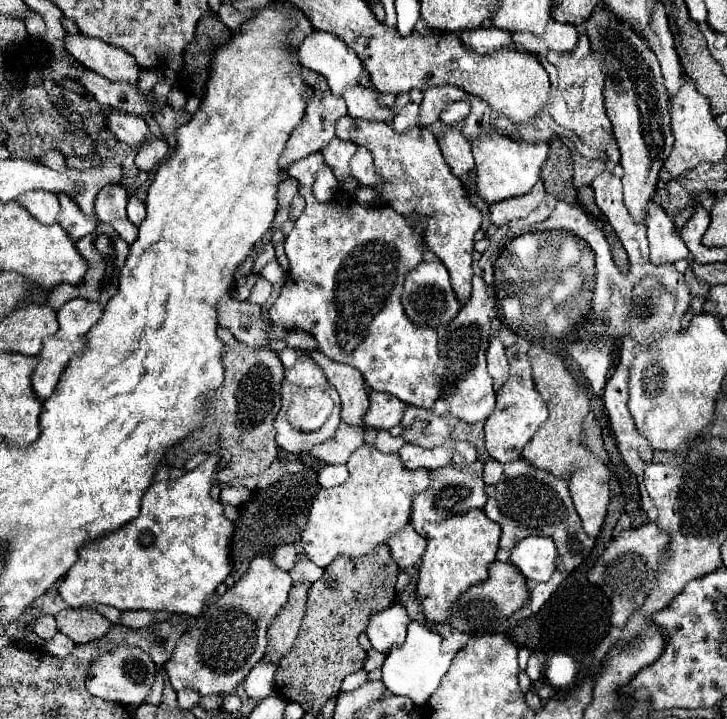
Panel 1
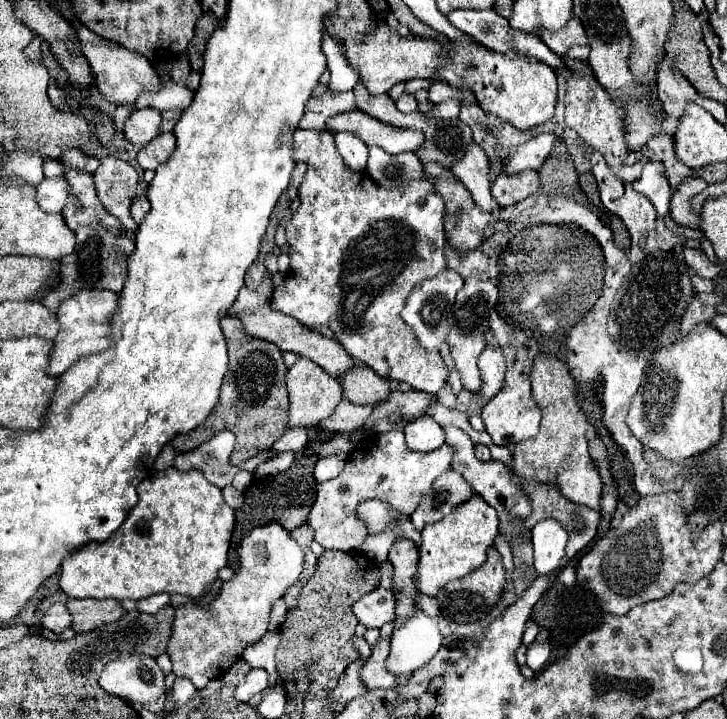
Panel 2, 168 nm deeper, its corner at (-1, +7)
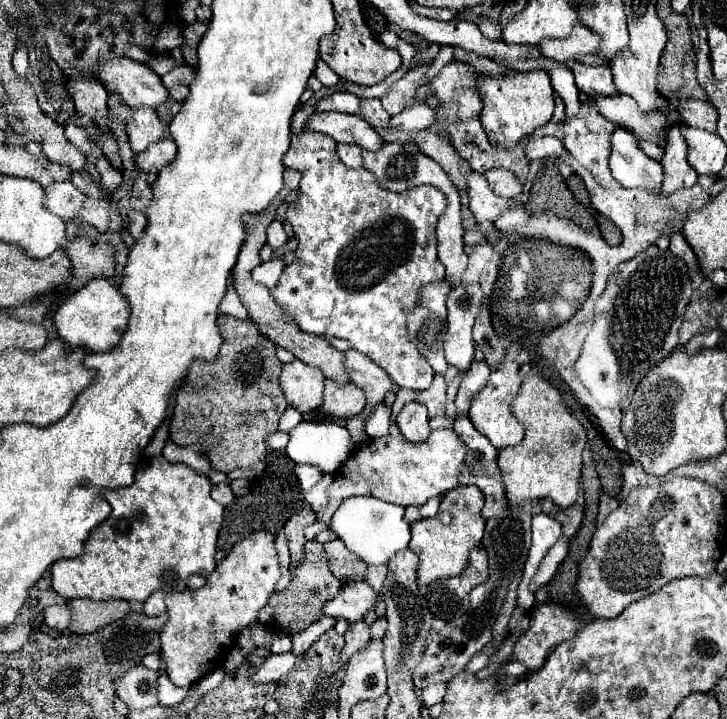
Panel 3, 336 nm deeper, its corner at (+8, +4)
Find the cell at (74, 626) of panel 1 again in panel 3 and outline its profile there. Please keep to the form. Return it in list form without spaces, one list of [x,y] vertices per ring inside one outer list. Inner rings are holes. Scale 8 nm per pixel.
[[[73,599],[69,601],[73,621],[69,629],[73,633],[93,633],[117,619],[123,619],[129,613],[127,601],[91,601],[91,599]]]

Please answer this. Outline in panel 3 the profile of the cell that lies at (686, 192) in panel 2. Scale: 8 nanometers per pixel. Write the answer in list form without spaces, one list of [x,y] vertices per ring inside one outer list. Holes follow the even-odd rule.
[[[661,115],[661,123],[657,125],[657,129],[665,133],[665,155],[661,159],[665,179],[661,191],[671,193],[681,187],[693,187],[699,175],[687,163],[687,143],[681,135],[681,123],[669,121],[667,115]]]

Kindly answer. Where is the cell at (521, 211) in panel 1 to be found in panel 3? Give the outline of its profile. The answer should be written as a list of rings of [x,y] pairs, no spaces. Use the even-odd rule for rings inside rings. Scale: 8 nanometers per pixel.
[[[489,169],[485,173],[491,189],[499,195],[499,197],[505,197],[505,199],[511,199],[511,197],[517,197],[521,193],[521,183],[517,181],[517,177],[507,171],[507,169]]]

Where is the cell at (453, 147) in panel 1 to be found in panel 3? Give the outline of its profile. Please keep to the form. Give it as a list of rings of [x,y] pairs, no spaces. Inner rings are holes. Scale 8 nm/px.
[[[475,171],[469,173],[467,187],[469,187],[469,209],[473,211],[477,223],[483,221],[493,223],[505,209],[509,209],[509,201],[495,195],[481,173]]]

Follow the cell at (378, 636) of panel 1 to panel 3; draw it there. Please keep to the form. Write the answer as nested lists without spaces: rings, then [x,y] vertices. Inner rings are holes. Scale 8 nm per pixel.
[[[365,581],[345,583],[337,597],[325,603],[323,613],[331,617],[345,617],[347,621],[359,621],[365,617],[367,609],[375,607],[377,593]]]

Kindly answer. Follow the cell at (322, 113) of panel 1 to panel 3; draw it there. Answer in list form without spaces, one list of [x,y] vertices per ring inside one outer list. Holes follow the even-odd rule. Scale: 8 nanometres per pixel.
[[[335,91],[333,95],[321,99],[315,103],[315,111],[339,111],[339,113],[353,113],[353,115],[361,115],[361,107],[359,107],[361,99],[349,91]]]

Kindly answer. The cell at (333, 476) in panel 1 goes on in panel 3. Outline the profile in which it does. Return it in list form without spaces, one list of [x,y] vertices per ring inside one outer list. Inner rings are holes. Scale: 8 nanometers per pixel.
[[[295,465],[293,471],[295,471],[295,477],[297,477],[301,491],[309,491],[323,477],[323,471],[313,465]]]

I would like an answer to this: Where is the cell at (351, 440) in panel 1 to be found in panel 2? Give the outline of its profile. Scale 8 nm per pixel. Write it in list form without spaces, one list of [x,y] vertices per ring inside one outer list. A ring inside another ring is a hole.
[[[342,400],[342,404],[338,404],[334,416],[330,416],[330,420],[324,420],[320,426],[322,426],[322,430],[326,430],[330,434],[352,436],[356,430],[360,430],[364,426],[364,422],[368,420],[370,414],[372,414],[372,408],[350,404],[350,400]]]

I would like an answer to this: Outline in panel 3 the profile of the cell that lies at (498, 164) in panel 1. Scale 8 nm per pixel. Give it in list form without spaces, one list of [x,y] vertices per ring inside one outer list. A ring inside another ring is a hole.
[[[531,137],[525,141],[525,155],[529,161],[543,159],[543,157],[561,157],[565,151],[563,141],[557,137]]]

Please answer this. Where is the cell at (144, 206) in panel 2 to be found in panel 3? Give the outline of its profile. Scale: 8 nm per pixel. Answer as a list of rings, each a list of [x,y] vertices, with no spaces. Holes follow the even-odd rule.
[[[129,211],[127,219],[129,219],[129,233],[131,233],[135,239],[137,239],[137,237],[141,237],[141,235],[143,235],[143,231],[145,231],[145,227],[147,227],[147,217],[145,217],[143,213]]]

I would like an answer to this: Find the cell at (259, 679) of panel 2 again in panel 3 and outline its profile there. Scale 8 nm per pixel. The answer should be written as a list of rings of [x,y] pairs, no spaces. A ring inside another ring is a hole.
[[[293,651],[281,653],[281,655],[271,655],[263,667],[253,675],[253,681],[279,681],[283,675],[287,675],[297,661],[297,655]]]

